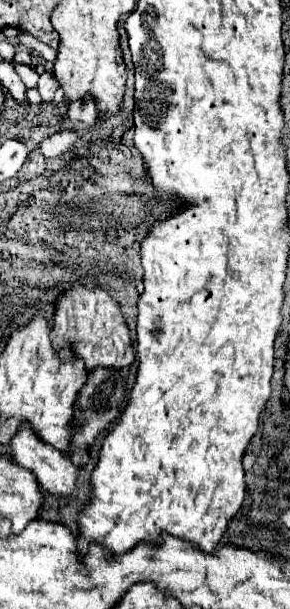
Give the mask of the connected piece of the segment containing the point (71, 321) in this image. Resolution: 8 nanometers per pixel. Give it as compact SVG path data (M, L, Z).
M74 287L58 299L50 341L54 351L64 349L64 345L72 345L72 353L84 361L86 371L94 371L96 367L122 369L134 363L130 331L120 313L120 305L100 287Z

